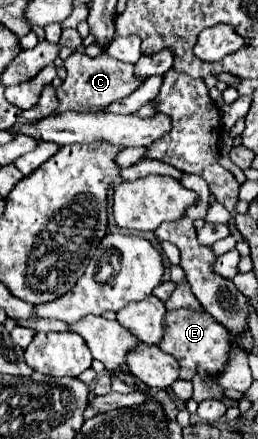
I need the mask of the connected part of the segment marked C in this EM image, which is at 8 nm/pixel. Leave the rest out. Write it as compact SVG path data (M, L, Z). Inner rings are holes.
M73 52L65 60L63 66L67 70L67 78L61 82L61 86L55 92L55 96L59 100L59 106L55 108L53 114L61 114L65 110L103 112L109 104L127 98L133 90L137 90L141 86L141 82L133 74L133 64L117 62L115 58L107 56L105 52L101 56L97 56L97 58L89 58L83 52Z

